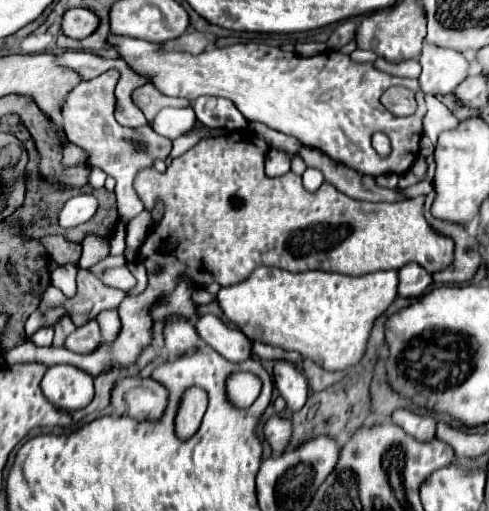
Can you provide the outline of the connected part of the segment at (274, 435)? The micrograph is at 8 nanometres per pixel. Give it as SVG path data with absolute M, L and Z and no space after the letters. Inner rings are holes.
M269 418L263 434L273 450L283 450L291 438L291 422L283 418Z

